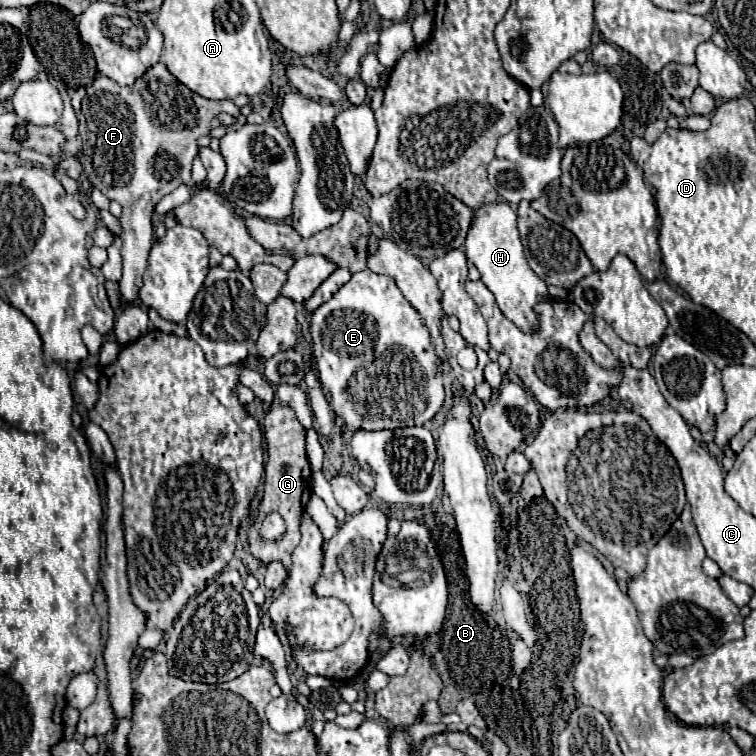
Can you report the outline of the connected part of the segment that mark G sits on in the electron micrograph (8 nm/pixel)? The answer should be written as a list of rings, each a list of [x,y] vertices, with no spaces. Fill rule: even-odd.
[[[273,402],[271,406],[265,406],[265,420],[263,420],[263,442],[267,450],[267,464],[265,464],[265,488],[263,498],[257,508],[257,516],[253,524],[247,528],[247,542],[249,550],[255,558],[259,558],[263,564],[269,564],[273,560],[279,560],[287,570],[291,568],[291,554],[297,548],[301,534],[299,534],[299,522],[305,510],[305,504],[311,496],[311,466],[305,454],[305,430],[293,418],[293,412],[287,406],[281,406],[279,402]],[[269,512],[279,512],[287,524],[287,532],[279,542],[261,542],[257,538],[257,530],[261,526],[261,520]]]

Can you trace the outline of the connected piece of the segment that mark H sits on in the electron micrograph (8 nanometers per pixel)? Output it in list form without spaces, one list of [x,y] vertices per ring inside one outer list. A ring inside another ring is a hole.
[[[507,202],[481,204],[473,212],[473,222],[463,244],[467,260],[475,264],[481,274],[481,282],[493,292],[501,312],[517,324],[521,330],[531,332],[537,324],[537,314],[533,314],[533,304],[547,298],[547,284],[535,276],[535,272],[525,262],[523,246],[517,232],[517,214]]]

